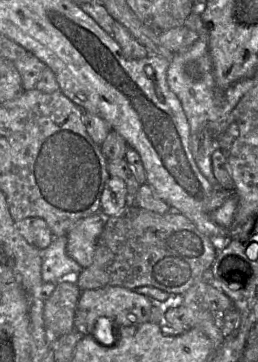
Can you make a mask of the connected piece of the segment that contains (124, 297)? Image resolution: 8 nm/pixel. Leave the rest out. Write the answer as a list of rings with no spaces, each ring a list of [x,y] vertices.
[[[106,286],[98,289],[82,290],[74,318],[74,331],[77,331],[83,335],[94,335],[96,337],[97,334],[94,332],[94,330],[99,318],[105,318],[109,320],[108,324],[110,325],[110,328],[108,329],[108,332],[110,332],[112,329],[118,330],[119,327],[149,322],[152,307],[153,303],[151,298],[138,294],[133,289],[127,289],[119,286]]]

